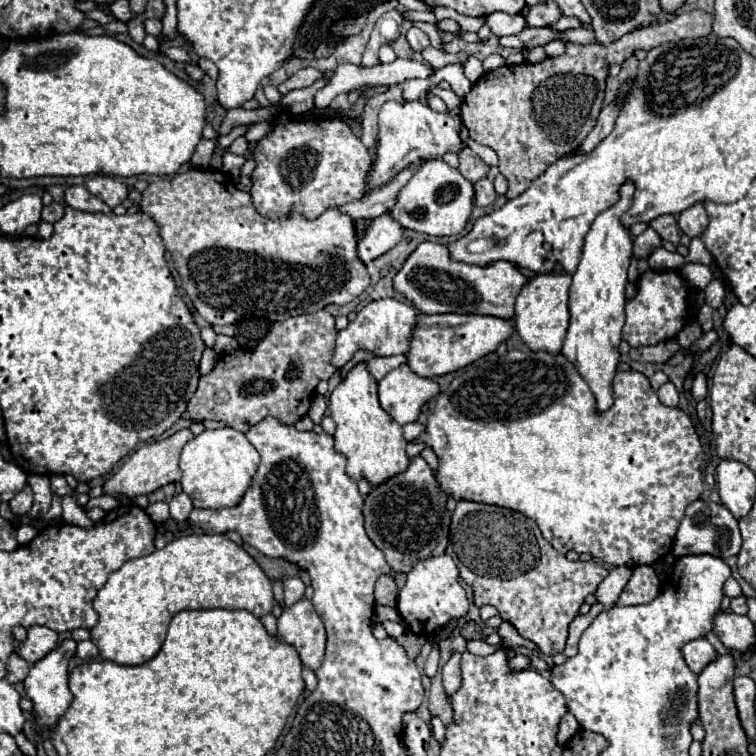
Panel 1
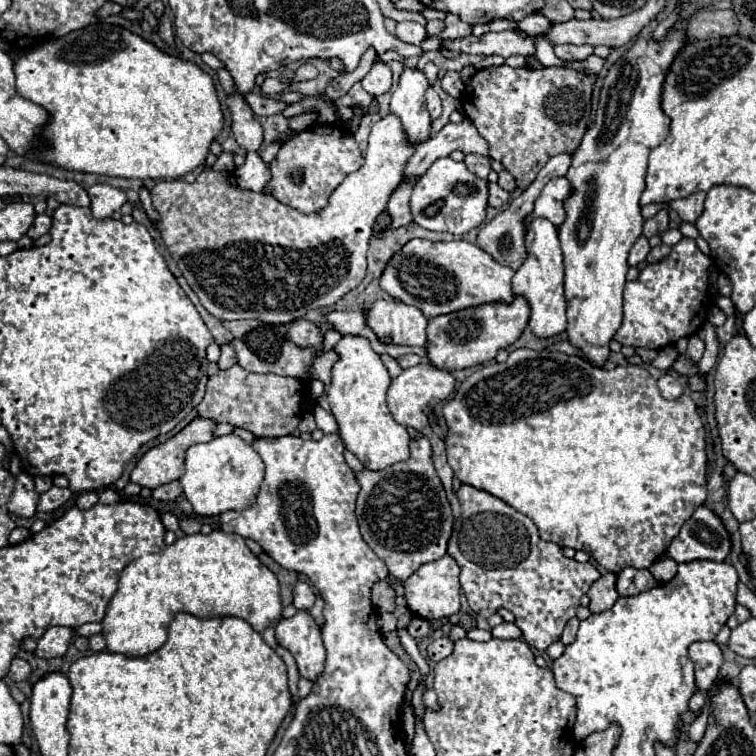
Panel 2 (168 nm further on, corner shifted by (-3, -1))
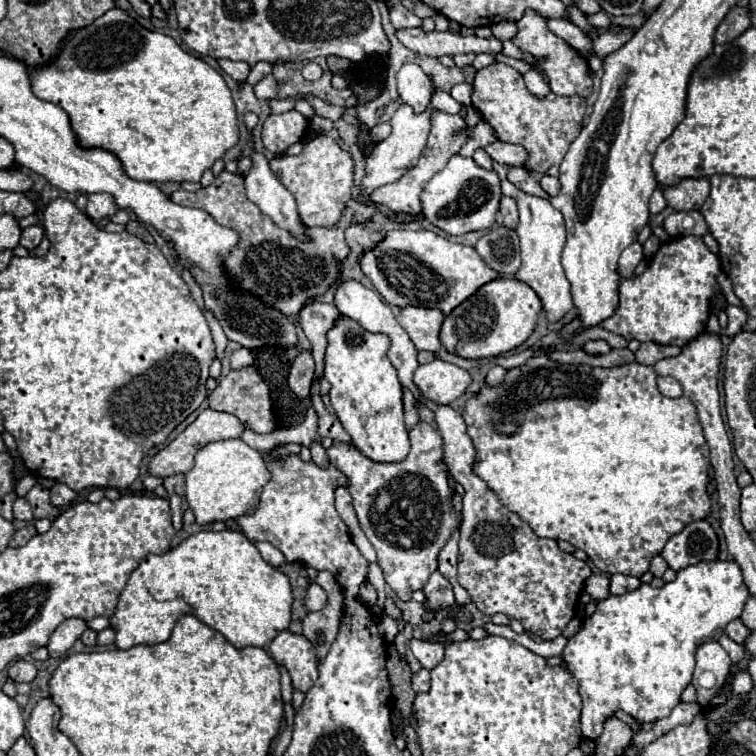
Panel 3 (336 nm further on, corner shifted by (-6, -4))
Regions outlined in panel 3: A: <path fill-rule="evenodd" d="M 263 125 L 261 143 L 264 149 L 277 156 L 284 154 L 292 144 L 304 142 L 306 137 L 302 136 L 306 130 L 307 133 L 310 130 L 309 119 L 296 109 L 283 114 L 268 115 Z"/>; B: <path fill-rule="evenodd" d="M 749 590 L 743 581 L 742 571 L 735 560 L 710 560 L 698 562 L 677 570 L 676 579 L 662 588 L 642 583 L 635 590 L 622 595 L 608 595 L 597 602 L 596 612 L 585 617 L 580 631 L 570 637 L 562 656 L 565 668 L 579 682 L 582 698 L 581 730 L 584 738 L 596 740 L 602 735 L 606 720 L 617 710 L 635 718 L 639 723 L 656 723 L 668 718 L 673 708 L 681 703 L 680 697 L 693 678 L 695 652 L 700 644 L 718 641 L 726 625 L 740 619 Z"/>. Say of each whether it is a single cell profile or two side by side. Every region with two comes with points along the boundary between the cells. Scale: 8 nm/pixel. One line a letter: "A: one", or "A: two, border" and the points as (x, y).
A: one
B: one

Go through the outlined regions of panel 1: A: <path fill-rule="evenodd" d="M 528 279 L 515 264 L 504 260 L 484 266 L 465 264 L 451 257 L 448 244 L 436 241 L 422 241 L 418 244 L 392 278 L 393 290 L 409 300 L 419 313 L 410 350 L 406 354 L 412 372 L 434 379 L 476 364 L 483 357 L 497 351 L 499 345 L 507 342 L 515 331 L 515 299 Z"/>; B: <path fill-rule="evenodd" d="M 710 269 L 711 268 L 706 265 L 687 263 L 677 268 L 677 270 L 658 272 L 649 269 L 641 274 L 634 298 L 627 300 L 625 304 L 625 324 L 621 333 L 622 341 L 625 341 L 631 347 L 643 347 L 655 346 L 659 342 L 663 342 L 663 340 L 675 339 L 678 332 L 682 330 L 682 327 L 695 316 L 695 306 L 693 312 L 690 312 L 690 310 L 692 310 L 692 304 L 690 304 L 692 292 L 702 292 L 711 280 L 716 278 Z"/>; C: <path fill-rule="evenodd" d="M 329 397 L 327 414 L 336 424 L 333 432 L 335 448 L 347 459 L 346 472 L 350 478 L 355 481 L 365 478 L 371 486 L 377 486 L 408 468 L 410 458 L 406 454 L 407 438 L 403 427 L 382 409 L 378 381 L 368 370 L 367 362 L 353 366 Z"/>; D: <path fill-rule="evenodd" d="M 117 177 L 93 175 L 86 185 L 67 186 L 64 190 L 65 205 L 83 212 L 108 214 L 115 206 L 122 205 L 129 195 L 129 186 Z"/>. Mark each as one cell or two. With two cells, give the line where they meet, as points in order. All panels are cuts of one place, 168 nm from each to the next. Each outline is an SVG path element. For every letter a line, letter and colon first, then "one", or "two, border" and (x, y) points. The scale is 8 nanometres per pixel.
A: two, border (419, 313), (471, 313), (496, 315), (512, 319)
B: two, border (676, 270), (687, 279), (696, 290)
C: one
D: two, border (84, 187), (97, 197), (110, 209)

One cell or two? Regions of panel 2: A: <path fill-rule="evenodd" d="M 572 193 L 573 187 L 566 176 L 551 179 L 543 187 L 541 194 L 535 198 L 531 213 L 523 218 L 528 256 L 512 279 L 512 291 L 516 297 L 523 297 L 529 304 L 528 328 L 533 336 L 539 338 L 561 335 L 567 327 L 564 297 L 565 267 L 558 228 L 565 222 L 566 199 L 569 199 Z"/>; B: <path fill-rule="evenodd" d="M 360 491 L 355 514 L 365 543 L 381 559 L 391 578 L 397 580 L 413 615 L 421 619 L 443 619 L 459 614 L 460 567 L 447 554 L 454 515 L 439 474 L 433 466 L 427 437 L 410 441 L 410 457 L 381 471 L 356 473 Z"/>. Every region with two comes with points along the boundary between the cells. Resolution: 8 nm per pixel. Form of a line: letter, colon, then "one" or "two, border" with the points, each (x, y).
A: two, border (527, 228), (535, 218), (539, 217), (547, 218), (557, 228)
B: two, border (446, 554), (421, 564), (404, 581), (399, 583)

